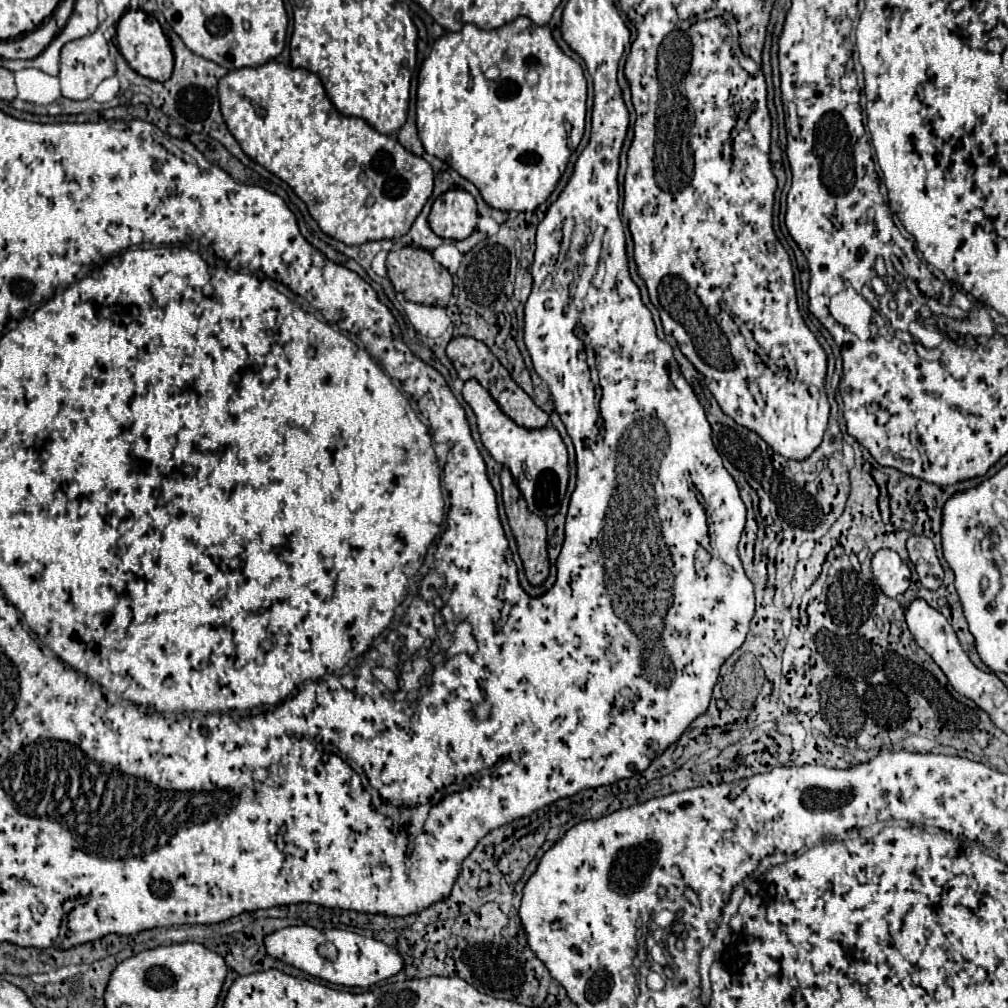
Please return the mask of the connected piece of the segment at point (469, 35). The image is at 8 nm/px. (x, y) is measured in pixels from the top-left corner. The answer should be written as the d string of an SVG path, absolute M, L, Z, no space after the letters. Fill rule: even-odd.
M524 16L490 32L466 24L460 32L448 32L434 42L418 74L416 112L424 150L470 180L488 206L502 212L534 212L554 192L572 148L584 136L586 78L580 64L558 48L548 26L536 26ZM490 64L500 68L500 78L488 84L482 72ZM530 70L540 74L536 86L526 82Z

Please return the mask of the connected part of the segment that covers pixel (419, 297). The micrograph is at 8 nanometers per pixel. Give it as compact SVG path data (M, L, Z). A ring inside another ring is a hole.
M400 248L400 250L390 250L388 260L388 278L394 286L396 292L402 292L406 300L424 304L424 306L448 306L448 300L452 298L452 276L450 272L434 260L434 256L428 250L414 250L414 248Z

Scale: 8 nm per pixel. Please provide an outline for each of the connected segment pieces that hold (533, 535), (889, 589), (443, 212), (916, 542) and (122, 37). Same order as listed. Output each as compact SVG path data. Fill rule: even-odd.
M504 468L502 474L500 474L500 482L502 482L502 500L504 500L504 508L506 508L506 516L508 516L508 524L512 528L512 534L516 538L516 544L518 544L518 554L522 558L522 564L524 564L524 572L526 572L526 578L532 586L540 586L544 584L544 580L548 578L548 552L546 552L546 524L542 518L534 516L528 512L526 508L526 500L522 498L516 482L512 480L510 472Z
M878 550L872 558L872 572L880 590L890 598L904 594L910 586L910 568L894 550Z
M454 188L444 192L432 204L432 212L428 216L428 224L432 232L446 240L464 240L476 228L478 212L474 198L462 190Z
M910 536L906 540L906 550L908 550L910 562L914 564L918 576L920 576L922 586L928 590L936 590L942 584L944 570L938 562L934 542L926 536Z
M128 10L118 22L116 40L118 40L120 54L126 58L126 62L130 64L130 68L134 72L138 72L140 76L150 78L154 82L166 82L166 78L170 78L172 68L174 68L172 48L162 32L158 20L152 14L146 14L142 10Z

